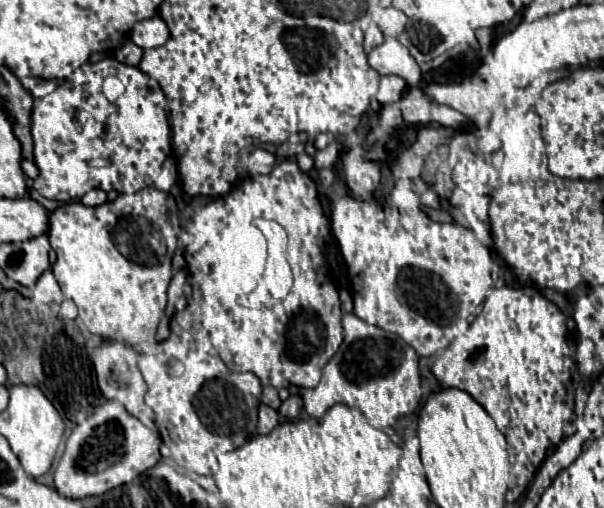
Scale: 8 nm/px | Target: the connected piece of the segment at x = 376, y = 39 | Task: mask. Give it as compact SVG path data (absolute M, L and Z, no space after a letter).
M370 24L370 28L364 32L364 50L368 52L370 48L378 46L380 42L384 42L384 34L382 34L382 30L378 30L376 24Z

